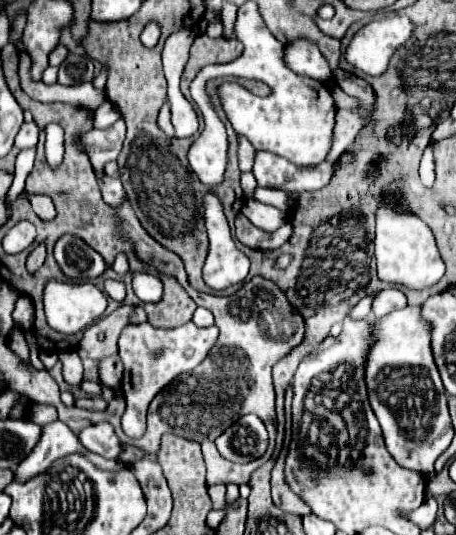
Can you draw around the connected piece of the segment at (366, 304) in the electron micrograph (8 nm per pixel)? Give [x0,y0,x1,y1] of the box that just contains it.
[349,294,376,320]

